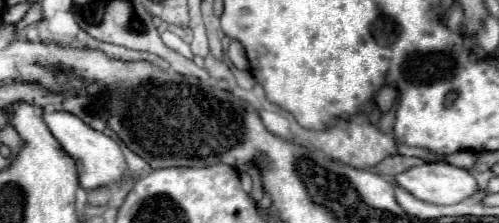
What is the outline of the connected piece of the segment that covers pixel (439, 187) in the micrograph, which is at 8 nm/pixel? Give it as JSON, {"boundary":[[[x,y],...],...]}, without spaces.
{"boundary":[[[437,162],[413,166],[395,176],[395,184],[429,204],[457,204],[477,190],[467,170]]]}

